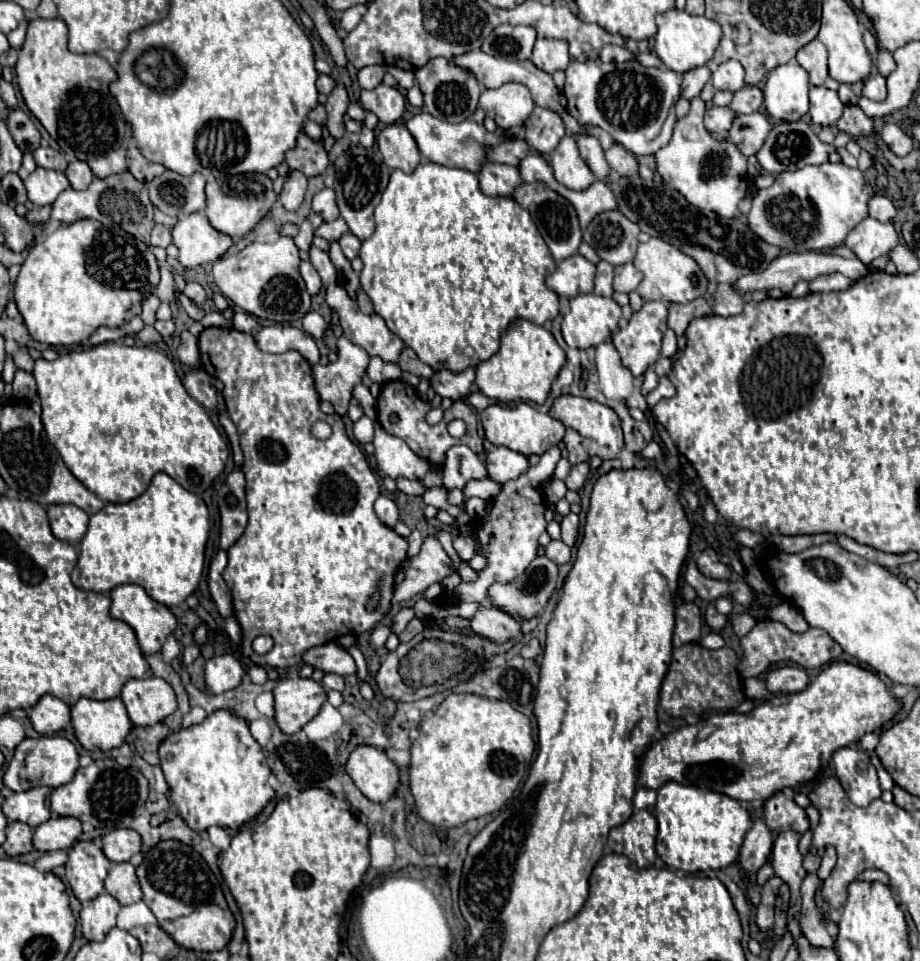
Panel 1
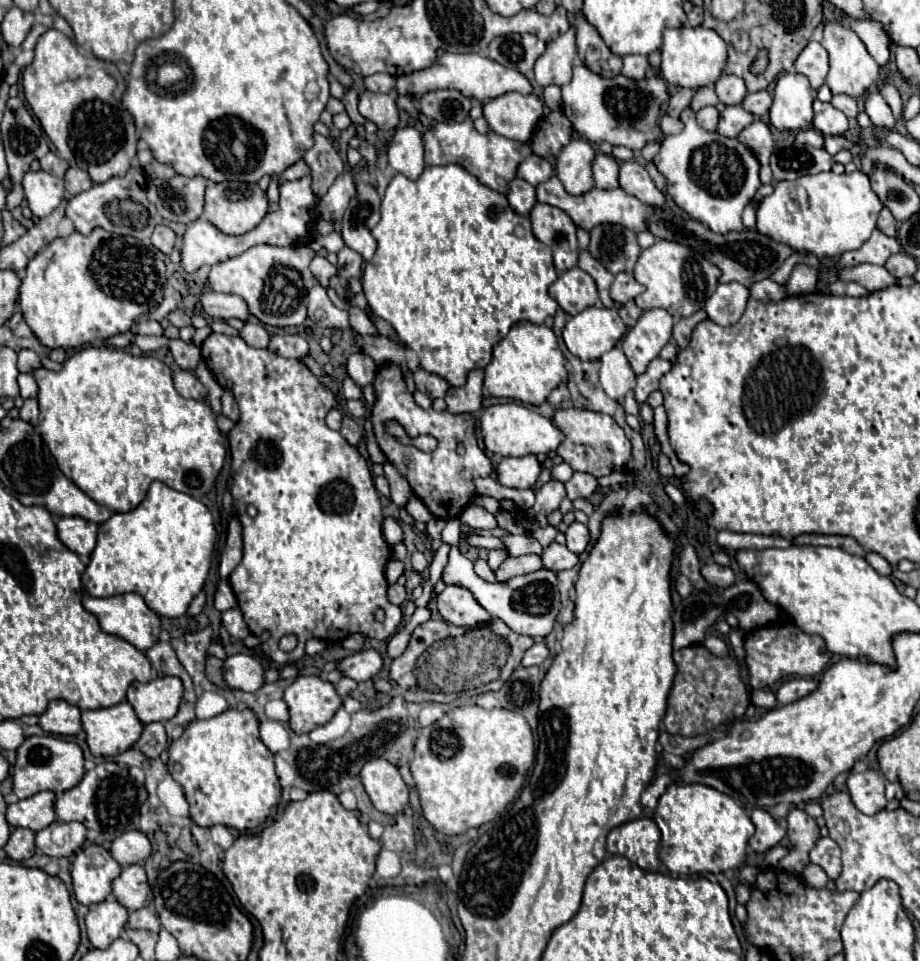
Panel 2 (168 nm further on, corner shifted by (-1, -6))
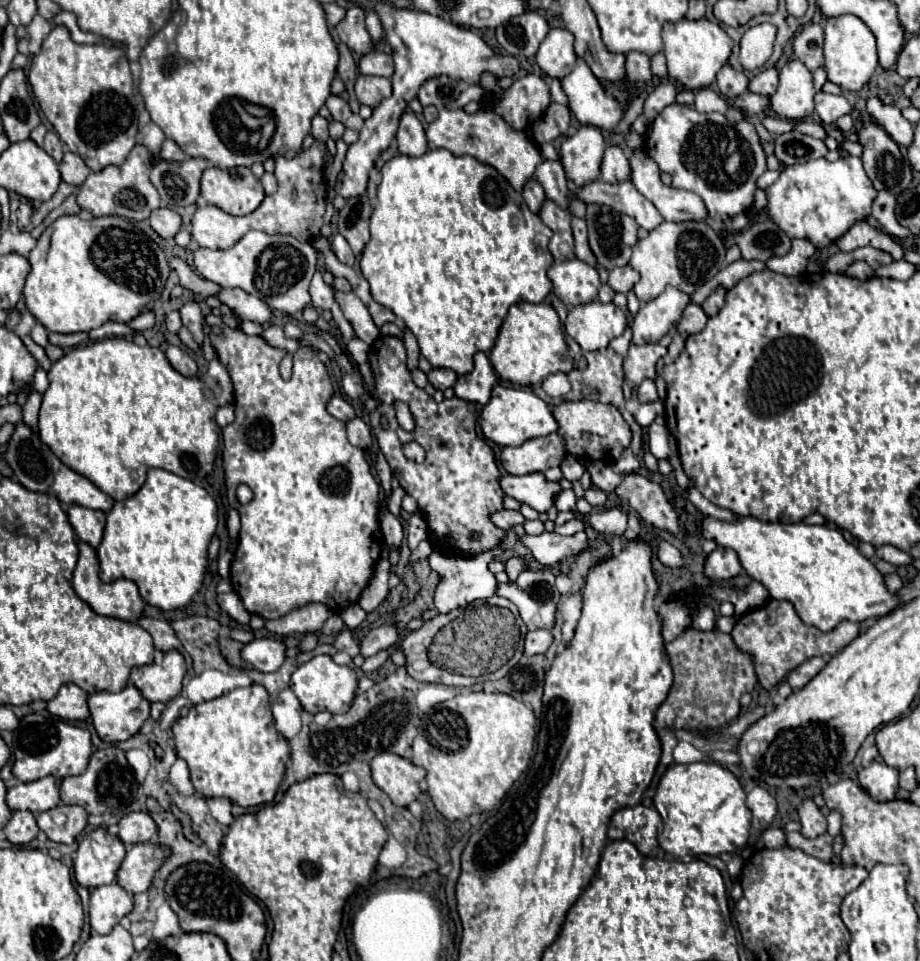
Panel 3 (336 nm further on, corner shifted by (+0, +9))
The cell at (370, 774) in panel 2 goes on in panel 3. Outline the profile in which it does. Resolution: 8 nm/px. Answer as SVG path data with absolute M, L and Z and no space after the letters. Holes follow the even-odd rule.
M382 752L372 758L372 780L384 790L396 806L408 806L420 796L420 780L424 780L426 770L414 766L410 760L394 754Z

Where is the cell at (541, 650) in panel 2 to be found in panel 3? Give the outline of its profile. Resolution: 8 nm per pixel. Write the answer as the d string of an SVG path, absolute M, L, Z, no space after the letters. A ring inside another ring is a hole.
M534 630L534 632L528 632L526 638L524 638L524 654L526 656L544 654L550 644L552 644L550 630Z

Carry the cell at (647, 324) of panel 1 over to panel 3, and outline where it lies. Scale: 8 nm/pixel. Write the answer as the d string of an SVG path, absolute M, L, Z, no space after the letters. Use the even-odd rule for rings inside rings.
M666 288L658 298L642 304L632 322L632 342L652 344L658 342L674 324L678 324L682 310L690 302L690 296L676 288Z

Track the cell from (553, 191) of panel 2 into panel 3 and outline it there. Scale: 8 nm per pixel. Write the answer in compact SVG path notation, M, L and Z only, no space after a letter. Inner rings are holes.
M594 180L582 188L578 188L574 194L568 194L570 200L582 200L586 204L606 204L630 218L636 220L638 226L652 230L656 228L660 222L664 222L662 214L656 210L656 206L644 198L630 180L624 182L602 182L602 180Z

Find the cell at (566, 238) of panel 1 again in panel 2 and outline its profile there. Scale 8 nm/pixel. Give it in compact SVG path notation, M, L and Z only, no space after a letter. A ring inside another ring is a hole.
M537 203L531 211L531 225L535 237L553 249L557 273L563 273L577 265L577 227L575 223L571 223L571 217L565 211L545 203Z

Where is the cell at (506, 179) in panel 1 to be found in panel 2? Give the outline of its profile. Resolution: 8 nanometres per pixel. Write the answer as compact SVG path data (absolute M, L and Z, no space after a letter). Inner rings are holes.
M517 177L517 179L511 181L511 189L507 193L507 199L509 199L509 205L519 215L527 217L531 213L531 207L535 207L535 203L537 203L537 199L535 199L535 187Z

